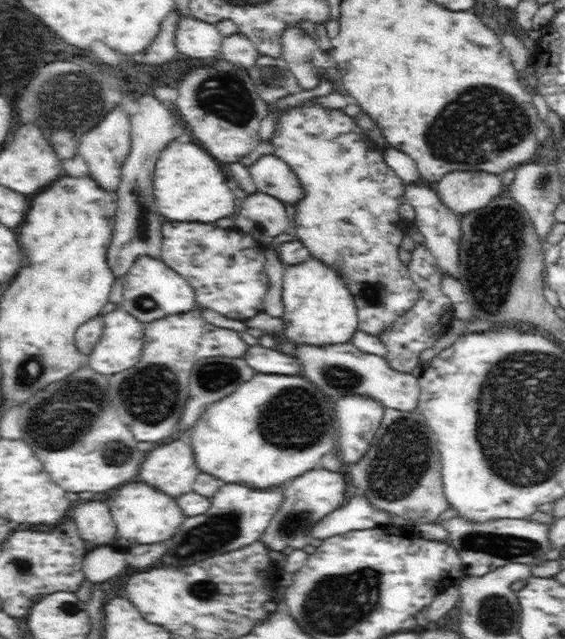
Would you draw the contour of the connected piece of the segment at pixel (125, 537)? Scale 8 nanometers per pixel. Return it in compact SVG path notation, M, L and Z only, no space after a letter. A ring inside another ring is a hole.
M139 480L118 486L115 496L108 503L117 529L114 544L122 549L128 549L137 544L166 541L179 530L183 520L188 517L185 511L181 511L181 506L177 504L175 497Z

